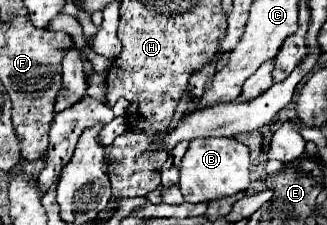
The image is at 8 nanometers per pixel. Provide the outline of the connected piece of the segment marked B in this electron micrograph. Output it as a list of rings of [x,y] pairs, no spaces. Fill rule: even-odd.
[[[234,137],[192,139],[180,165],[180,191],[188,203],[234,195],[250,185],[250,149]]]

